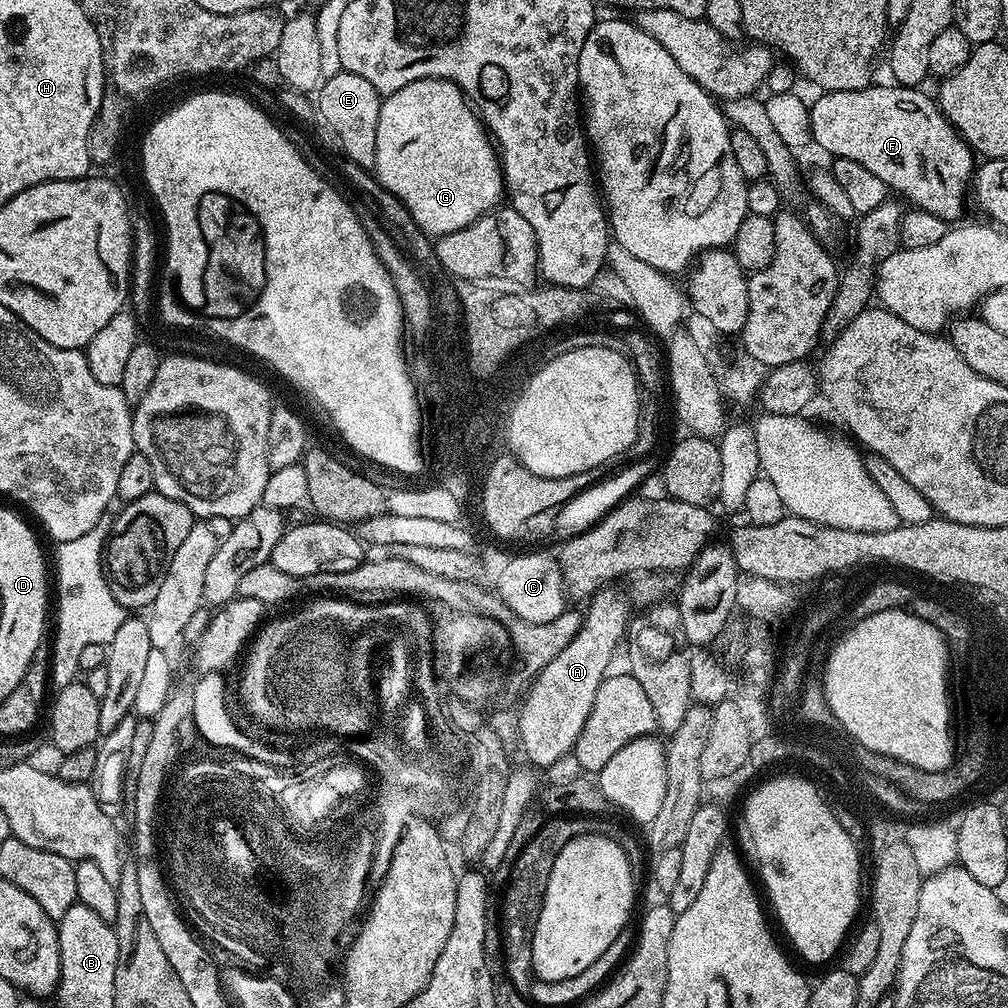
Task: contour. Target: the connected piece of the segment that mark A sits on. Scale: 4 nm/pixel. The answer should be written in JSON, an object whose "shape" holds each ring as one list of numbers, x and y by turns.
{"shape":[[606,586,593,595,584,612,583,625,571,644,541,670,532,682,518,720,518,734,527,758,534,764,551,768,576,747,586,718,594,704,598,686,609,673,618,644,625,639,630,613,625,598,615,587]]}

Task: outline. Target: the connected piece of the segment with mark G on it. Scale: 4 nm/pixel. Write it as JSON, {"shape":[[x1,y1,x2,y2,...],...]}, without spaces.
{"shape":[[438,78,410,82,410,86,402,86,402,90,387,93,380,102,374,176,381,188,405,204,414,221,432,238,470,226,493,211,506,192,497,145,483,119,472,113,471,106,469,97,460,91,458,85]]}

